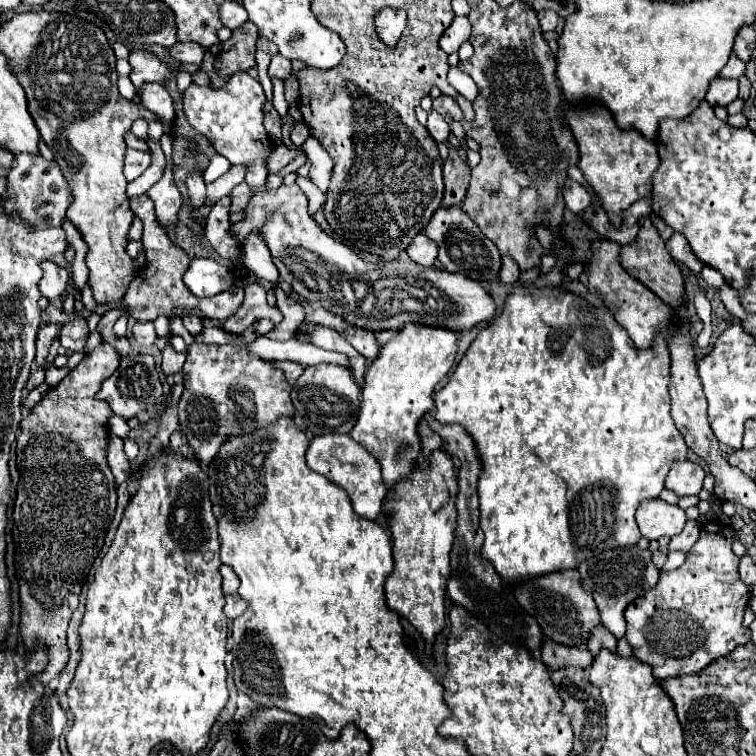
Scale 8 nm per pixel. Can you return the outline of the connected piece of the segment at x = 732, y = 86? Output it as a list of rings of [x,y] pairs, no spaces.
[[[714,78],[710,82],[706,100],[710,106],[728,106],[738,98],[738,80],[724,80],[724,78]]]

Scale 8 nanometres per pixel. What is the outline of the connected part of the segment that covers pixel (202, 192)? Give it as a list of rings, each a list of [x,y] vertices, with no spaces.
[[[190,174],[190,178],[186,180],[186,186],[188,186],[188,192],[190,192],[190,200],[192,200],[192,206],[198,210],[204,206],[206,202],[206,184],[202,180],[200,174]]]

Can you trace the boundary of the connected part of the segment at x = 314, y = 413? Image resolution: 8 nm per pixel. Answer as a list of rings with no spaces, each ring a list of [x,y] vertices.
[[[316,364],[306,366],[304,374],[292,388],[292,404],[300,422],[316,436],[320,434],[348,434],[358,418],[360,388],[352,378],[350,368],[340,364]]]

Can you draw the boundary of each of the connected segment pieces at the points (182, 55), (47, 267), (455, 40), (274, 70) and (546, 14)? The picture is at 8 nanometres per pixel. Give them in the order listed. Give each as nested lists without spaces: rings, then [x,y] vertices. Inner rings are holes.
[[[178,42],[172,48],[168,48],[170,56],[178,62],[202,62],[204,58],[204,48],[194,44],[194,42]]]
[[[44,262],[42,268],[42,278],[38,282],[38,288],[42,292],[42,296],[46,298],[56,298],[60,294],[64,294],[66,284],[68,284],[68,272],[66,268],[54,266],[54,262]]]
[[[456,16],[452,20],[452,24],[448,26],[448,30],[444,30],[444,34],[440,38],[440,48],[446,54],[456,52],[460,48],[460,44],[470,38],[470,32],[472,32],[472,26],[468,22],[468,16]]]
[[[276,54],[272,60],[270,60],[270,78],[280,78],[280,80],[286,80],[290,76],[292,68],[290,68],[290,60],[282,58],[280,54]]]
[[[540,10],[540,12],[538,12],[538,20],[540,20],[542,32],[554,30],[556,24],[558,24],[558,16],[556,16],[552,10]]]

